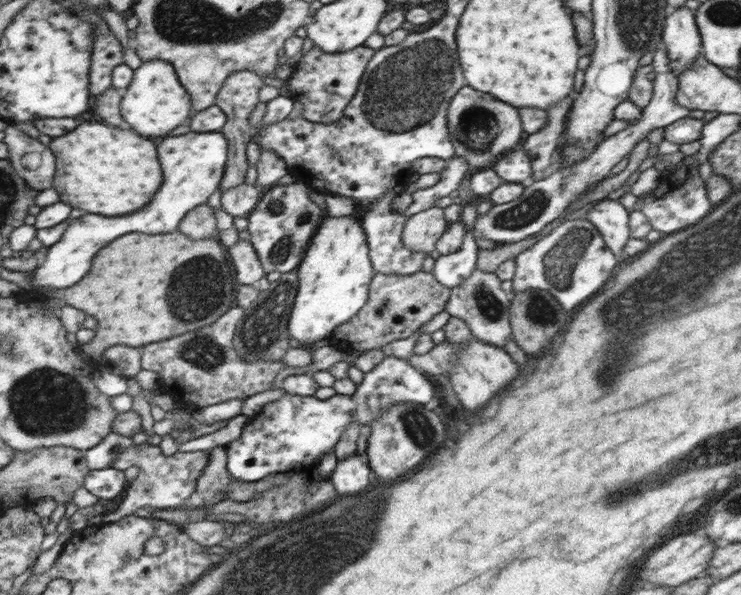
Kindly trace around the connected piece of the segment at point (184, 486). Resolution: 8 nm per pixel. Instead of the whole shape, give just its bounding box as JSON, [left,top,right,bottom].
[99,442,207,524]

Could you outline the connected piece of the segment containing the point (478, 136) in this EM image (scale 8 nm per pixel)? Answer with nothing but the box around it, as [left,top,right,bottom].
[446,85,522,164]

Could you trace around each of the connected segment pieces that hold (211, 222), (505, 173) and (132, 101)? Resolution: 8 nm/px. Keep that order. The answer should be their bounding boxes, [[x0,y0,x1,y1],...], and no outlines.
[[177,203,216,240],[489,150,531,185],[121,60,191,136]]

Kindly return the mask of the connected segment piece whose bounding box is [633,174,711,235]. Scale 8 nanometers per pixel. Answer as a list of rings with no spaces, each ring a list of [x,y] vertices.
[[[697,174],[689,176],[677,190],[667,190],[655,200],[649,200],[647,196],[649,193],[638,197],[633,210],[641,211],[647,217],[651,228],[658,230],[662,235],[677,233],[679,230],[687,229],[689,226],[699,223],[703,216],[711,210],[709,196],[705,196],[703,182],[699,180]]]

